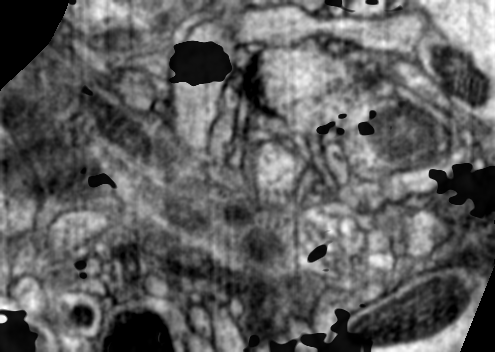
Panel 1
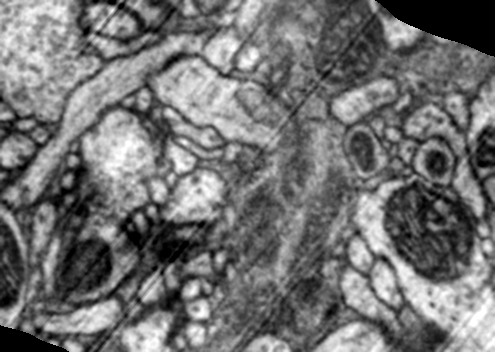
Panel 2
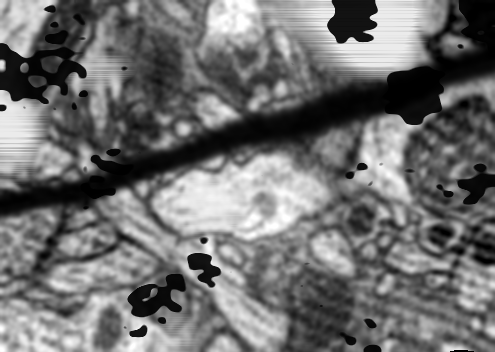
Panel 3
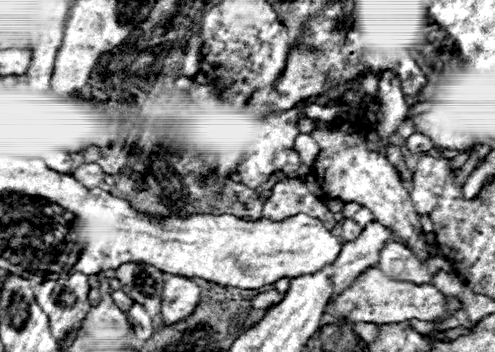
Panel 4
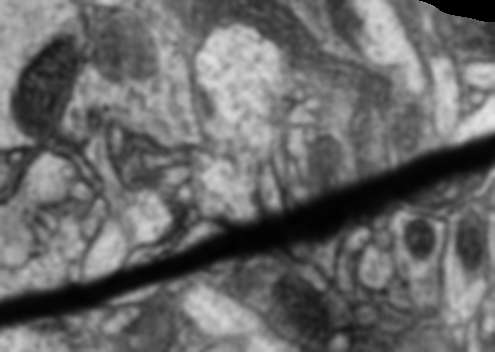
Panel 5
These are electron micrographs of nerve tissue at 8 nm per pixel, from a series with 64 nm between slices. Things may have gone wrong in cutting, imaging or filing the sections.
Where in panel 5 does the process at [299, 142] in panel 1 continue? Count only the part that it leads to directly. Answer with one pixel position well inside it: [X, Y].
[184, 195]

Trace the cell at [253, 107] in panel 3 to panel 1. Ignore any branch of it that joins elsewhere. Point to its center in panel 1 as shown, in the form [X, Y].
[346, 227]

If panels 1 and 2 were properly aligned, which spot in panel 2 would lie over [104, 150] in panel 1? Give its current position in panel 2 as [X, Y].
[303, 65]

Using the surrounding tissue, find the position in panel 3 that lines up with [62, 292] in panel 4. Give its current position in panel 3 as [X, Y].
[441, 230]

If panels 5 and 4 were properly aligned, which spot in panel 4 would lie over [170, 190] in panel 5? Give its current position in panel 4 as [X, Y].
[326, 145]

